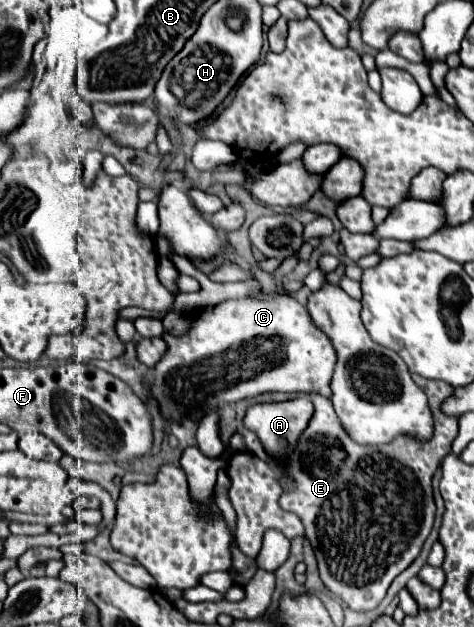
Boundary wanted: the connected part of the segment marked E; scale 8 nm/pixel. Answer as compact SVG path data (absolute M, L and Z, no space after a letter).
M413 375L413 381L425 391L429 399L429 407L433 413L433 435L427 441L417 441L415 437L399 435L397 439L381 447L365 447L351 441L335 415L331 399L325 399L319 393L311 393L309 397L315 405L315 413L289 461L289 473L293 473L297 489L293 493L283 493L279 499L285 511L299 515L305 527L305 537L309 539L317 557L319 573L325 587L331 593L339 595L343 603L353 611L373 611L383 601L391 581L401 571L405 571L405 567L409 567L419 555L435 519L431 479L441 459L451 451L453 439L457 437L457 419L443 415L439 409L441 401L453 391L453 387L445 381L433 381L421 375Z

